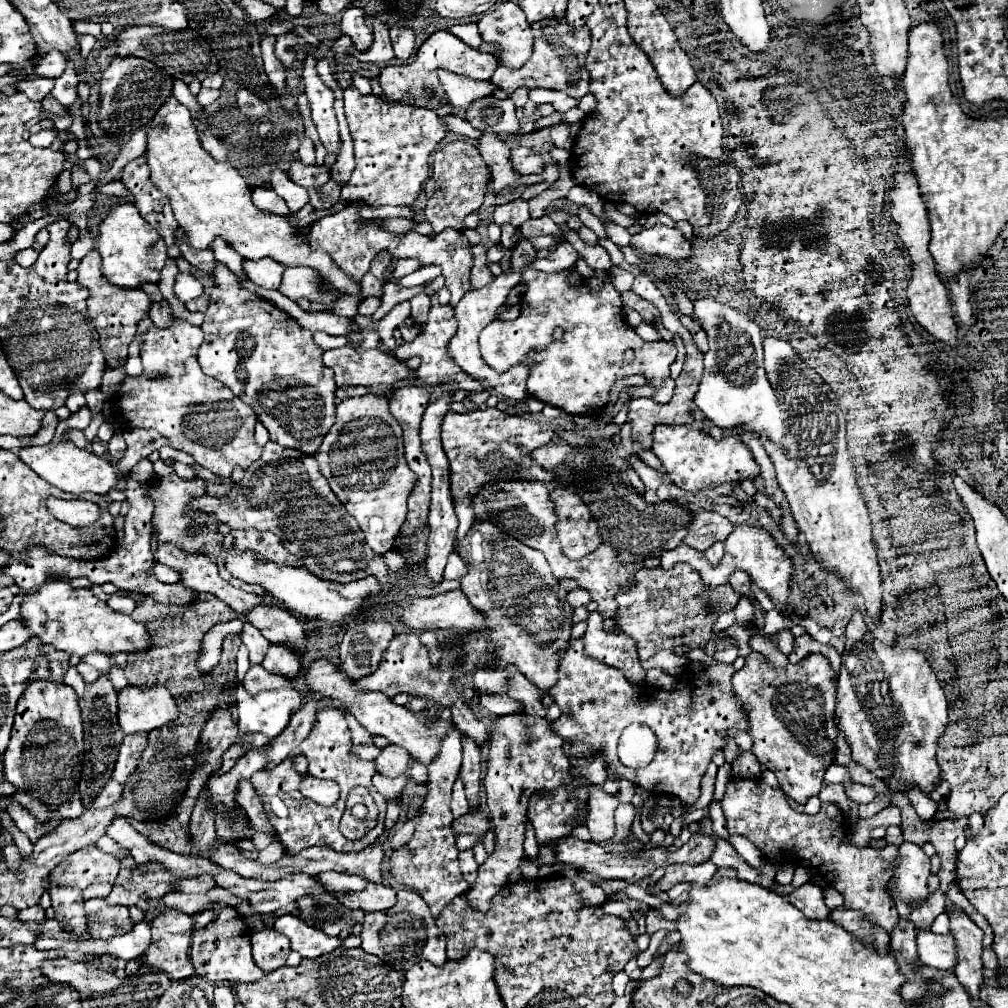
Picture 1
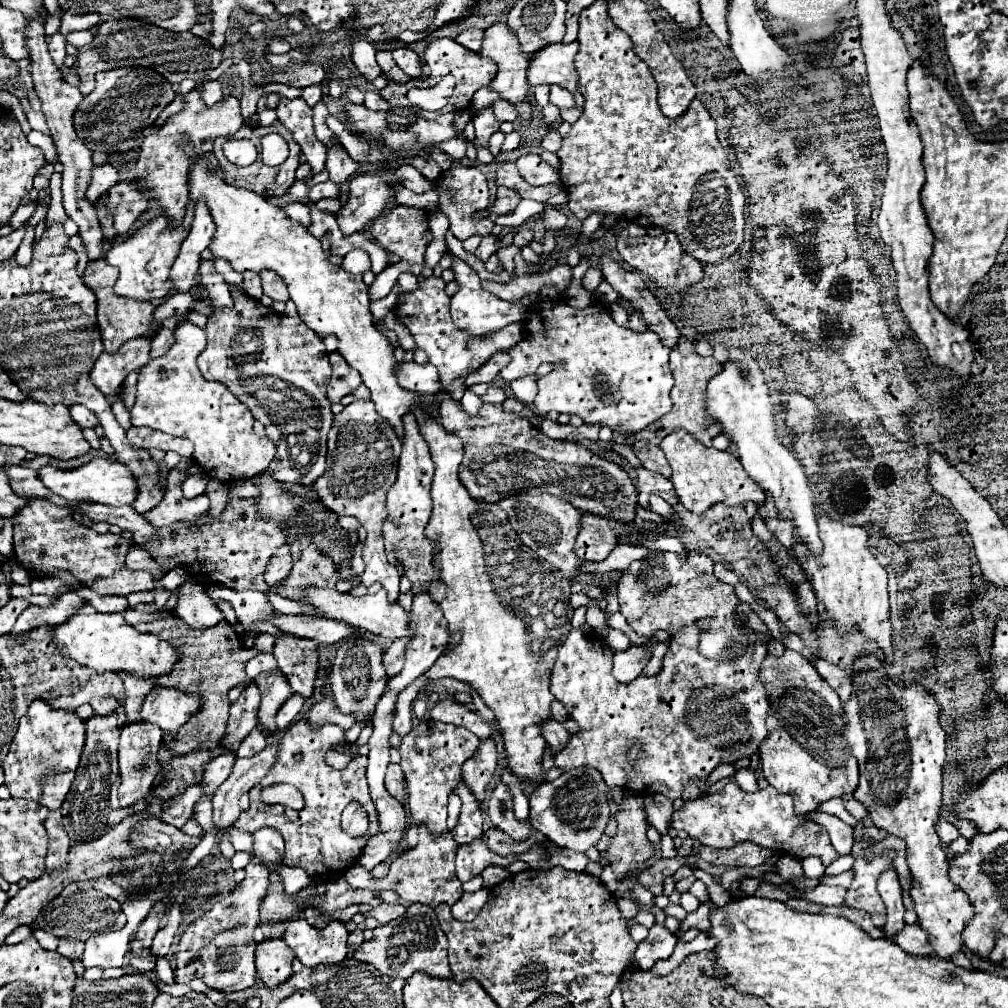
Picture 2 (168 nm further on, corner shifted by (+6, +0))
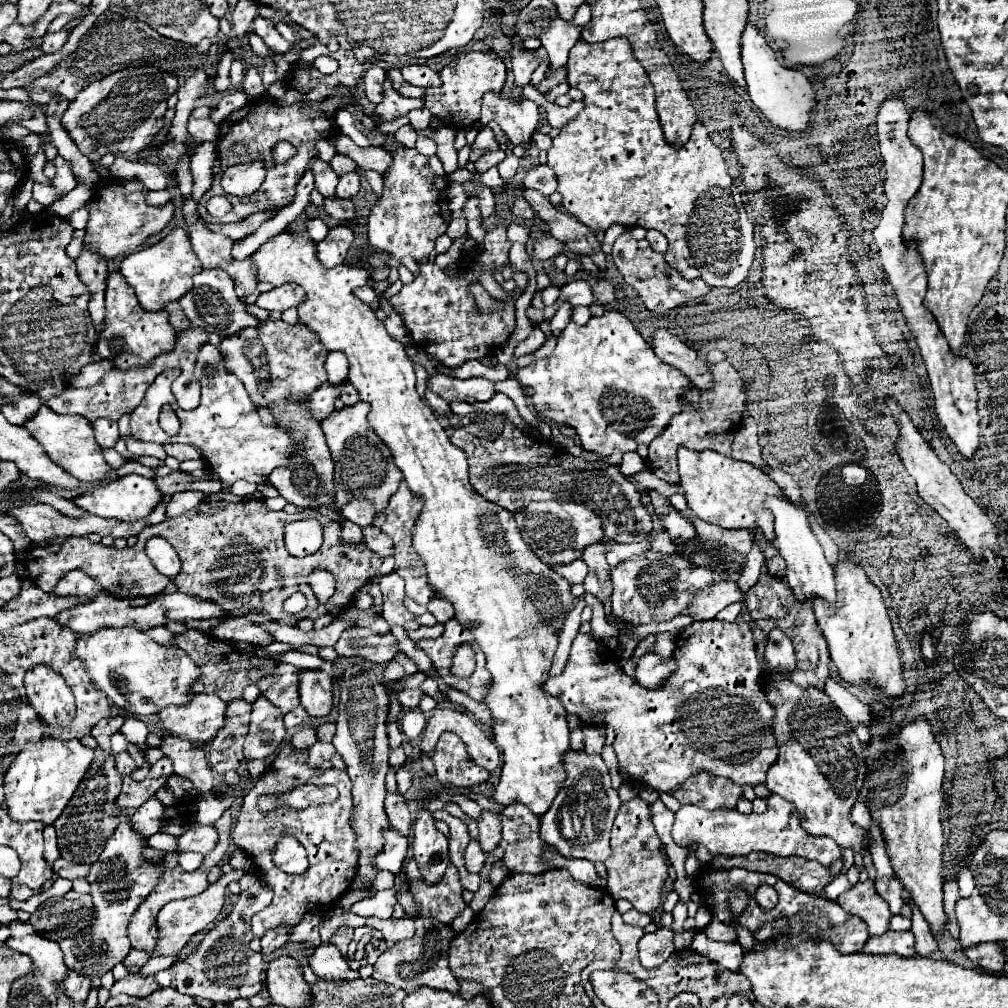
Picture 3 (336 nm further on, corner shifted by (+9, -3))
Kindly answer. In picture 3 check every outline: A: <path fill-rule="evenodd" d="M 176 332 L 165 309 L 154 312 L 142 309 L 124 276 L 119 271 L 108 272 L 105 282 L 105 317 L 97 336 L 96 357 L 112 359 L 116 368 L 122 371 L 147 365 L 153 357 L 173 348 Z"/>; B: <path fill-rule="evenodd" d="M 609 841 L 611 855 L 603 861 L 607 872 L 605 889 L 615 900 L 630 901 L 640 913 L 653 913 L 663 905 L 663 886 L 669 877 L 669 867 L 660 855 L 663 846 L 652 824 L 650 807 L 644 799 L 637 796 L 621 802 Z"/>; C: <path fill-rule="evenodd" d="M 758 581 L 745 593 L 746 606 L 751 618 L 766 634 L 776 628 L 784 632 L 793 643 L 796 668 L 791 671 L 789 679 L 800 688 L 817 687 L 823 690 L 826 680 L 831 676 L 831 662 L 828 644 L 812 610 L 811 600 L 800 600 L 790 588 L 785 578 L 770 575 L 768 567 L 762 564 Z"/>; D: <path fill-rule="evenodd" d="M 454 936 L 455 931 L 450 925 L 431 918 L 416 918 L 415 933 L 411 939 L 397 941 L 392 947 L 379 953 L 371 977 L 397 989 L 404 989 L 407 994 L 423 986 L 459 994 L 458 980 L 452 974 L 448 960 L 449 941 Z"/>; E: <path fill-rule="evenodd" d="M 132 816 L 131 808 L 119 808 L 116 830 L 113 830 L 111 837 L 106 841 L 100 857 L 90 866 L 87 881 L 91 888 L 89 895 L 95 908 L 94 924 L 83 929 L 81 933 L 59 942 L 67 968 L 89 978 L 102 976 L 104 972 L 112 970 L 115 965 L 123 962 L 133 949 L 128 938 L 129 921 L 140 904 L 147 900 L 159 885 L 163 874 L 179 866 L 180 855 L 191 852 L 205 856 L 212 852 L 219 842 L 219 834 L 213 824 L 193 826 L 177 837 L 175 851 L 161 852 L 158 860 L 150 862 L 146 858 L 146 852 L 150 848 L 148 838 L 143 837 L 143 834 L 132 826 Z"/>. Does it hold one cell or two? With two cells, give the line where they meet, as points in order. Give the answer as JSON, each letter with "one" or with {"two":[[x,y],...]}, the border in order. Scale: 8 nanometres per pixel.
{"A":"one","B":"one","C":"one","D":"one","E":"one"}

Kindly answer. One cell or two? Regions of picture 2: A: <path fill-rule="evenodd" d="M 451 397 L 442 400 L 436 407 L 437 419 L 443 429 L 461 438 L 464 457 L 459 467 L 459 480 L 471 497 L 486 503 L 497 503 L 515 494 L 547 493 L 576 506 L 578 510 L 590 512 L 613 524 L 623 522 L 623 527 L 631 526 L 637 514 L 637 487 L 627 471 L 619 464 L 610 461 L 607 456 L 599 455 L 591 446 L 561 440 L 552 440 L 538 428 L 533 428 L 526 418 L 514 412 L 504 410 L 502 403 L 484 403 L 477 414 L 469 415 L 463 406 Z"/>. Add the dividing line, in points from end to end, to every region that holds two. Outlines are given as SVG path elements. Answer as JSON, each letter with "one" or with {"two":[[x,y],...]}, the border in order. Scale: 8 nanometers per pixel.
{"A":"one"}

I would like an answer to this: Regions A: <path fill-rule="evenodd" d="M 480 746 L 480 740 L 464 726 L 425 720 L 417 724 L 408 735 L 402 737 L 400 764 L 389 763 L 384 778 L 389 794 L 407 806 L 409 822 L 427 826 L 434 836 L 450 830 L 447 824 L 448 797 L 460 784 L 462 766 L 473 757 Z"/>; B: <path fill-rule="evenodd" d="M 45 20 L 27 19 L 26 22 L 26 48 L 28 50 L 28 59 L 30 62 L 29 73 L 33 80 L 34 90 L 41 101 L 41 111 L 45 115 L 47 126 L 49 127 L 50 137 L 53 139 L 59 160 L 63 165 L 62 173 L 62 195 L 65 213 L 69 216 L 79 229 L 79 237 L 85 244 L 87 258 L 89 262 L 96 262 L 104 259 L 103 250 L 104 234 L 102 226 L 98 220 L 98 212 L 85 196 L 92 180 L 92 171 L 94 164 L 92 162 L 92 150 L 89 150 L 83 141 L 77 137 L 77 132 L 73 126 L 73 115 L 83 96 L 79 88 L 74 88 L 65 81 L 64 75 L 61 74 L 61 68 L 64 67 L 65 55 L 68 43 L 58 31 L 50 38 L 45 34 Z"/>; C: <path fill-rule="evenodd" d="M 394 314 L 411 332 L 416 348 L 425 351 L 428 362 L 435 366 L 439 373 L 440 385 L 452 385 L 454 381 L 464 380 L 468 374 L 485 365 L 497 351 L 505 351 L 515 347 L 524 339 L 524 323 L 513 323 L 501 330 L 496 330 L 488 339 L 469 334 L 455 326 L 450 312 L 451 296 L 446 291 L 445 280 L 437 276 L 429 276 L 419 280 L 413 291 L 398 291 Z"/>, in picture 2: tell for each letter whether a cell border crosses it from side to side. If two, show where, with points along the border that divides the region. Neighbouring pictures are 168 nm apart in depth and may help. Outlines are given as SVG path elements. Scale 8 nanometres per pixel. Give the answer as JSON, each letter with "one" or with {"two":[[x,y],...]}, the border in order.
{"A":{"two":[[400,764],[407,791],[407,805]]},"B":{"two":[[48,38],[48,54],[60,69]]},"C":"one"}

